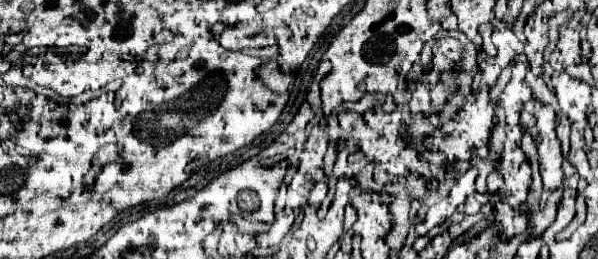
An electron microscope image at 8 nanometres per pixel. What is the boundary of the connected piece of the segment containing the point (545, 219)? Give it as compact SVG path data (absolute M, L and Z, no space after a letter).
M563 188L557 189L557 204L546 204L543 210L539 210L535 215L529 215L529 225L532 226L534 223L536 231L543 232L554 222L563 191Z

